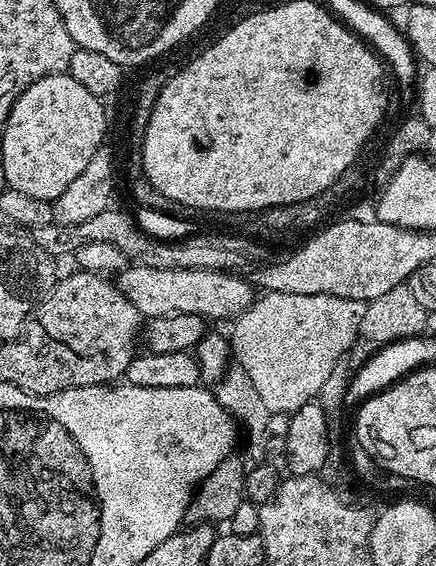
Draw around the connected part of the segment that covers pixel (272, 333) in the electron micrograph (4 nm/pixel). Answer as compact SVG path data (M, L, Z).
M266 292L232 323L234 326L229 331L232 357L247 372L269 412L290 415L318 397L330 371L342 356L350 353L350 347L360 337L361 319L366 309L367 303L364 300L337 298L336 295Z

